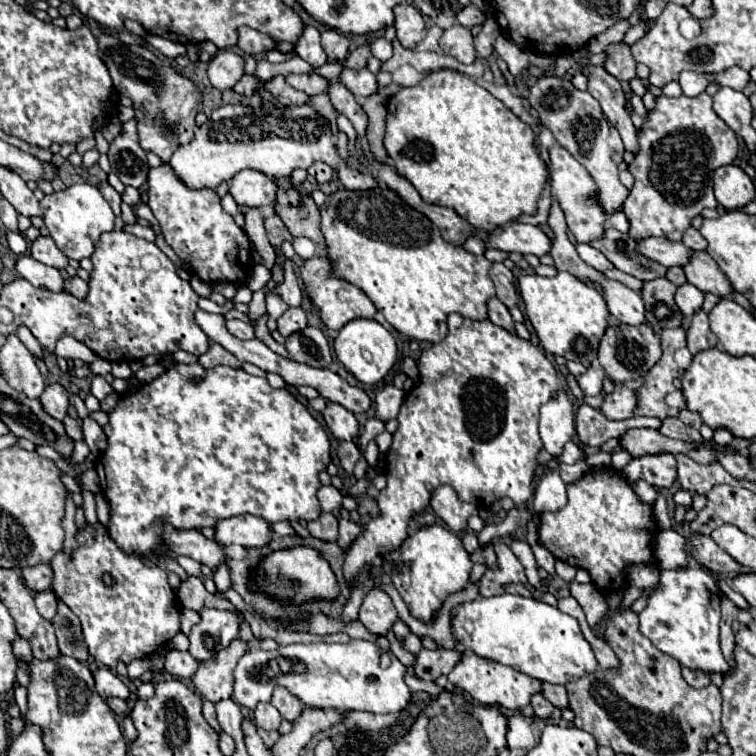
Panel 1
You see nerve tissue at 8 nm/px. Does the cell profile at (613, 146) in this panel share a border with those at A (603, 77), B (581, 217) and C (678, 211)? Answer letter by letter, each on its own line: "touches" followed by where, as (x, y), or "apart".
A: touches (607, 118)
B: touches (589, 175)
C: touches (625, 200)

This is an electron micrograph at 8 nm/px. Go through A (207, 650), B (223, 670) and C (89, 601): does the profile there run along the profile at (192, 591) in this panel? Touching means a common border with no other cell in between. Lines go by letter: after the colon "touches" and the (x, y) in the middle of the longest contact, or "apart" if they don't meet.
A: touches (220, 609)
B: apart
C: touches (178, 600)

